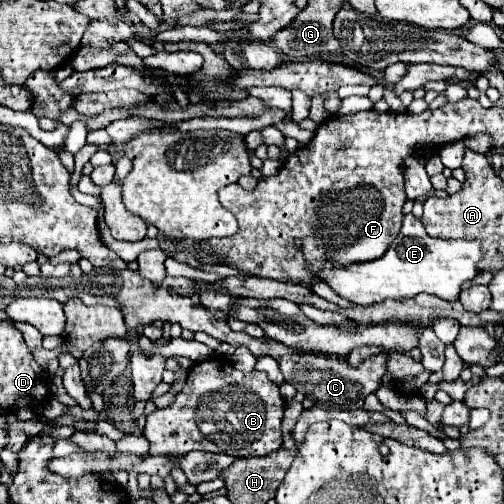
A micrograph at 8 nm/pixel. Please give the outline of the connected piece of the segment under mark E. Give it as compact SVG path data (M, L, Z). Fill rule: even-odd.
M412 213L404 217L402 223L402 231L400 235L394 239L394 243L390 245L390 249L374 261L364 261L364 263L350 263L346 267L334 265L332 261L324 263L324 269L320 273L320 279L324 283L328 283L332 287L332 291L356 305L372 305L378 301L384 301L386 297L390 299L408 299L408 297L416 297L418 293L430 293L430 295L438 295L446 301L456 301L460 295L460 285L462 281L470 281L478 275L478 261L482 259L482 251L480 251L480 243L478 241L464 241L464 239L434 239L426 233L424 225L420 219L416 219Z

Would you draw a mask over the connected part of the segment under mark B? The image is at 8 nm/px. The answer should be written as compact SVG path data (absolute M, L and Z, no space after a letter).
M208 359L202 363L194 363L188 371L188 379L184 389L176 395L172 407L156 409L146 417L144 437L150 441L150 455L164 453L172 457L184 457L190 451L210 451L210 453L226 453L232 457L262 457L282 447L280 425L282 425L284 399L278 391L278 385L268 379L264 371L242 373L226 359Z

